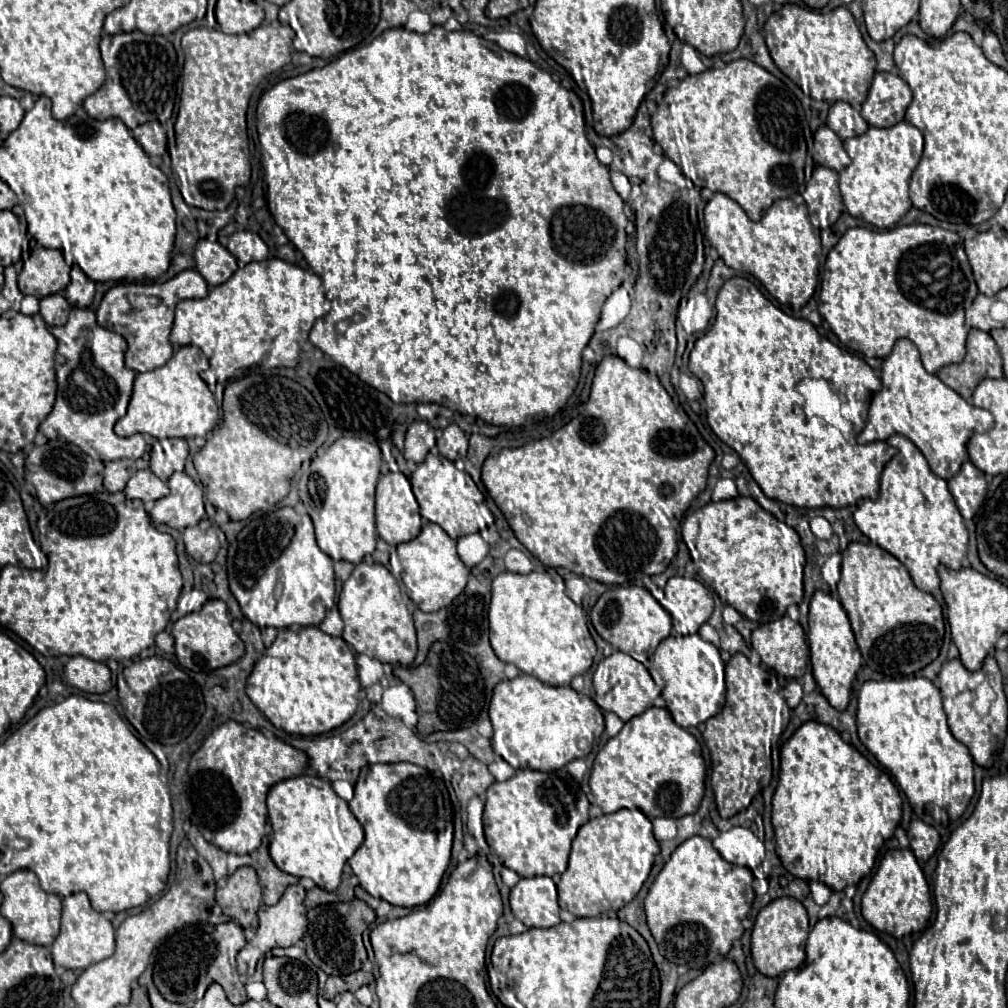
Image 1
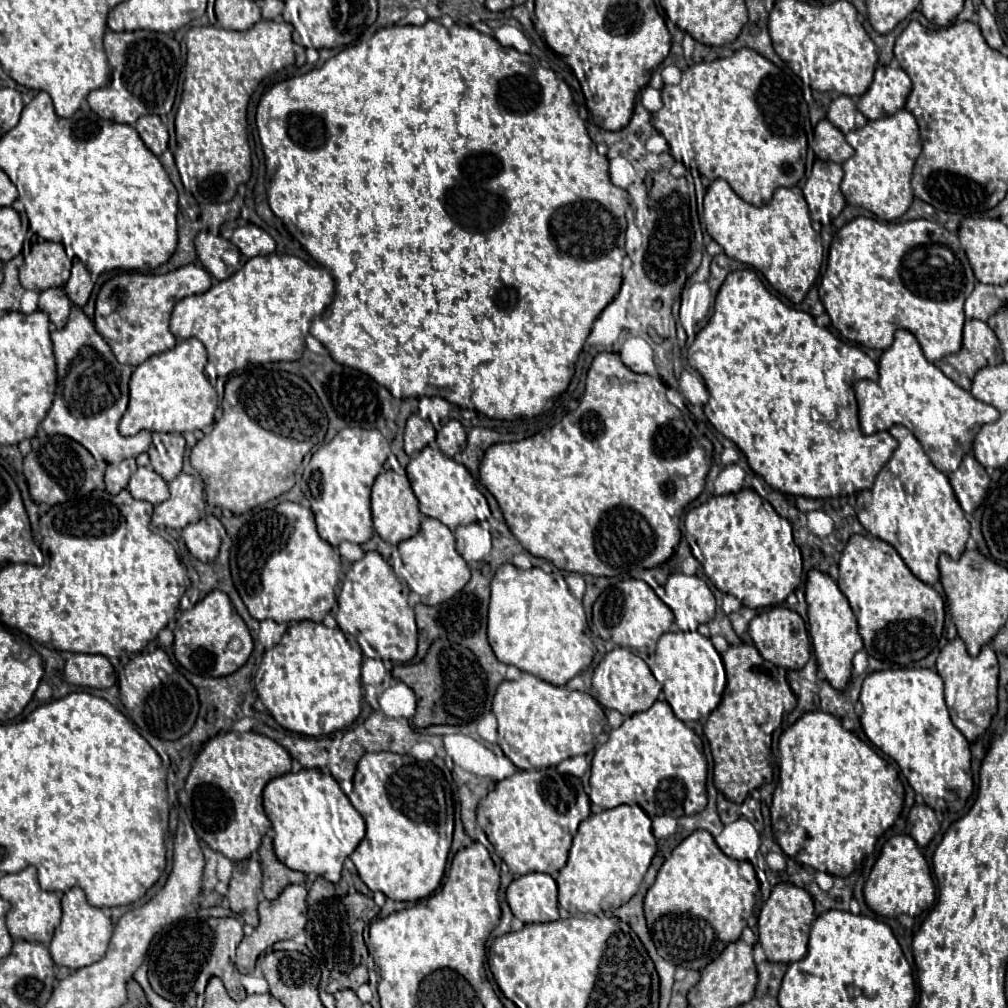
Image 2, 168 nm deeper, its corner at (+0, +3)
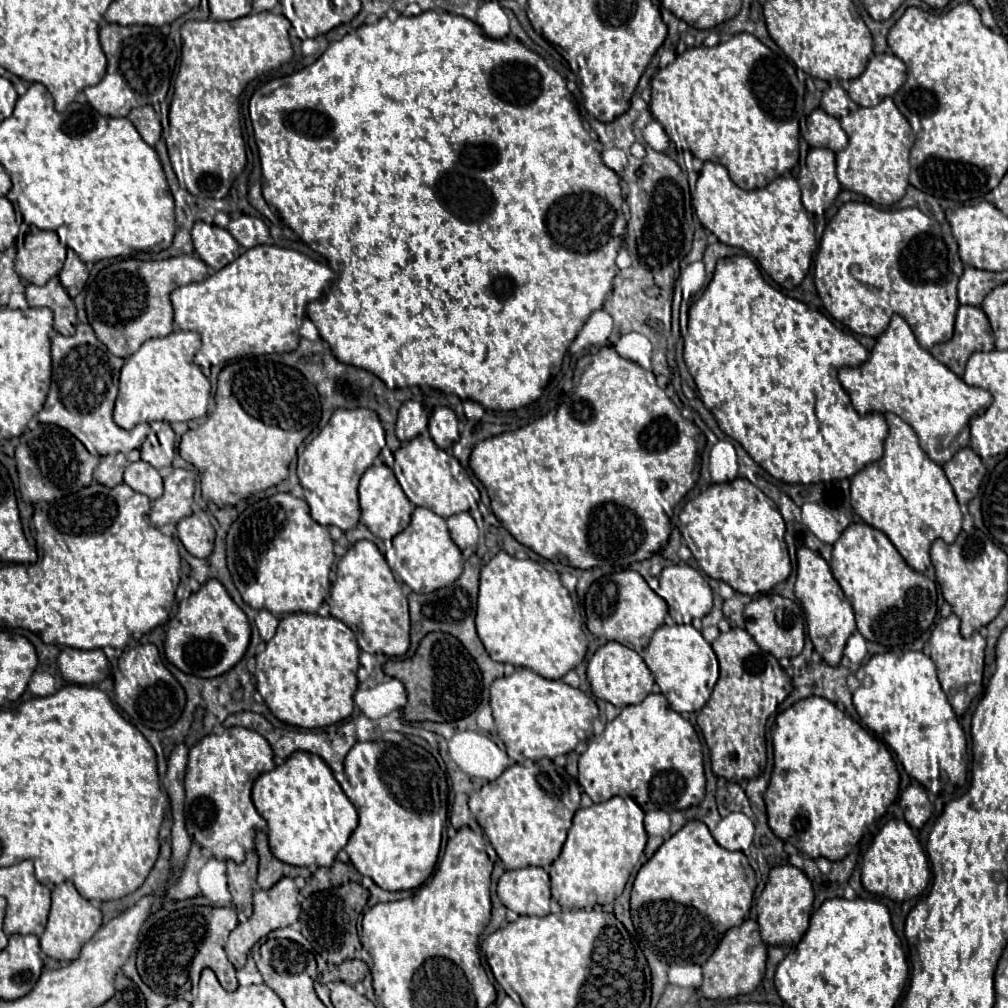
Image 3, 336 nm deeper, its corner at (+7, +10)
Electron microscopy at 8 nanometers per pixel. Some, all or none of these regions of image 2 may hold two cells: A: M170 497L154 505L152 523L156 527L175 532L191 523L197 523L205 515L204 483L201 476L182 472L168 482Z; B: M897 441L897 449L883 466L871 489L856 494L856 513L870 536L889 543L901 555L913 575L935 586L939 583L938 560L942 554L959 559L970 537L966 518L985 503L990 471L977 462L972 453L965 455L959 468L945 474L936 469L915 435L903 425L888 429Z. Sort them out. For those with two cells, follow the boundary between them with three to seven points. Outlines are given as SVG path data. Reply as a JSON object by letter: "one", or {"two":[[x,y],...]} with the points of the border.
{"A":"one","B":{"two":[[948,474],[947,478],[956,501],[966,515]]}}

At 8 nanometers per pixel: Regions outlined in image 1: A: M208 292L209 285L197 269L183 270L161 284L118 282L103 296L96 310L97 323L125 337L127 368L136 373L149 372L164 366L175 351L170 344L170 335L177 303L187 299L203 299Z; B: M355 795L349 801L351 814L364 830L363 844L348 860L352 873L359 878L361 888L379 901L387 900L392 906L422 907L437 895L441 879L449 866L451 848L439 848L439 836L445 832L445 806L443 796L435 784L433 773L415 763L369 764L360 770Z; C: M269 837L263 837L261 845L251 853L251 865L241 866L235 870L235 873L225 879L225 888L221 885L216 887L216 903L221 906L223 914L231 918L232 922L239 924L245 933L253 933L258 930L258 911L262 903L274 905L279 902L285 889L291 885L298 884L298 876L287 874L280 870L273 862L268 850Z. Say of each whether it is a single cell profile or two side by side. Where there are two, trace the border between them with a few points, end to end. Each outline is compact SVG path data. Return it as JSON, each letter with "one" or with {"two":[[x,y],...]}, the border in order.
{"A":"one","B":"one","C":{"two":[[250,866],[255,871],[261,889],[262,902]]}}

